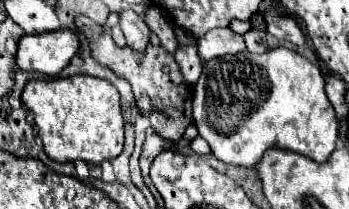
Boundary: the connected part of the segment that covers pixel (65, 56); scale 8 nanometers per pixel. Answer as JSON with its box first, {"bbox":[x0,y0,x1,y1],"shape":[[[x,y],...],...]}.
{"bbox":[17,28,79,76],"shape":[[[69,28],[45,34],[25,34],[19,40],[17,66],[21,70],[37,70],[47,76],[57,76],[79,52],[79,46],[77,32]]]}

